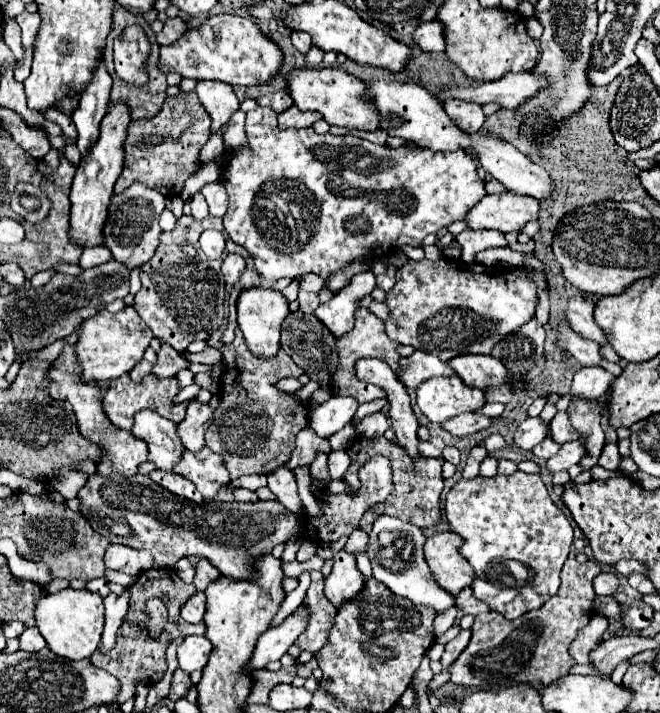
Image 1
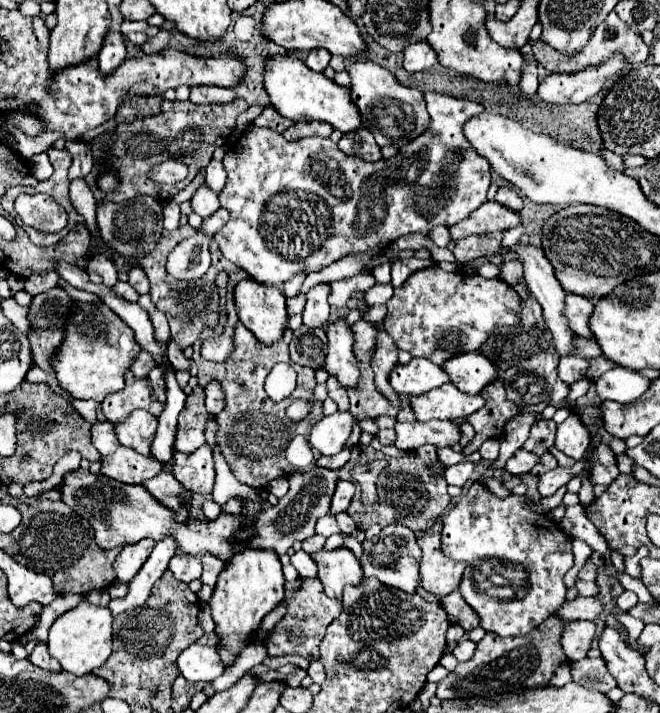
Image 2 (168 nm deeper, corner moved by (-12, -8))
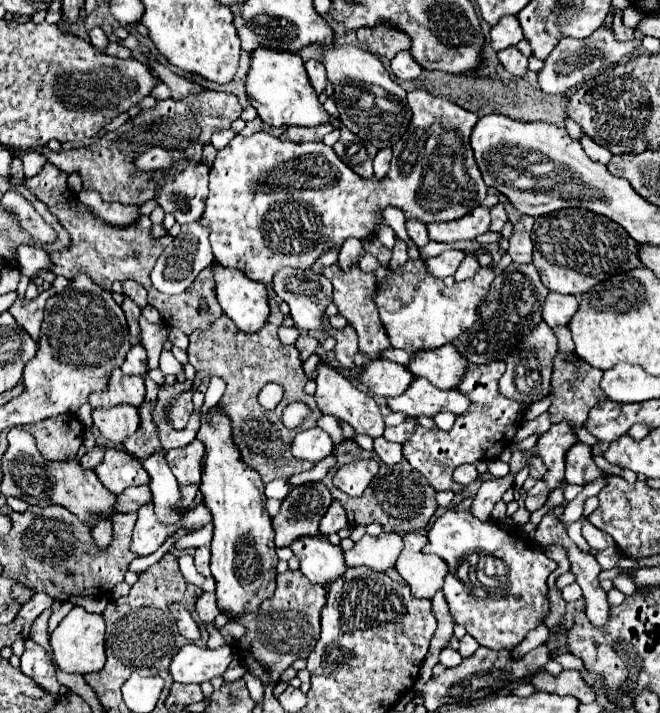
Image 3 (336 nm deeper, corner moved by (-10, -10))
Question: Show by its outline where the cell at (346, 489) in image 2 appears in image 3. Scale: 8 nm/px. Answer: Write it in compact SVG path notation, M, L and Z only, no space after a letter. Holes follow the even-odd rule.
M332 502L332 506L328 508L326 516L320 522L320 534L328 536L328 534L334 534L334 532L338 532L340 528L346 528L346 526L348 526L348 520L346 520L346 512L344 512L342 504Z

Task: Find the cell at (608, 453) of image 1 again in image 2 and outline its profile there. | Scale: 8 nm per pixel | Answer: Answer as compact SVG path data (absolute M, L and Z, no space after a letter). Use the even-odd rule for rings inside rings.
M608 444L596 446L592 452L592 484L604 484L610 486L618 478L618 466L616 466L616 454Z

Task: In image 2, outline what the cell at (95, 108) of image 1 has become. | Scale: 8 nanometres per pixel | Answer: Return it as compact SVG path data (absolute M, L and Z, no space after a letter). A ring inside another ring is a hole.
M110 32L98 54L98 64L100 64L102 76L110 76L118 68L118 64L124 60L126 60L126 46L124 46L122 34Z

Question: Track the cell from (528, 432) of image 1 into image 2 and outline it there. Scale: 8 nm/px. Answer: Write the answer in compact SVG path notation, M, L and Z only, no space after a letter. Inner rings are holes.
M520 448L520 450L516 450L516 452L514 452L514 456L512 456L506 464L508 464L508 468L510 468L510 474L514 474L514 476L516 476L516 474L530 472L530 470L534 468L536 460L540 460L540 456L538 456L538 454L530 452L530 450L526 450L526 448Z

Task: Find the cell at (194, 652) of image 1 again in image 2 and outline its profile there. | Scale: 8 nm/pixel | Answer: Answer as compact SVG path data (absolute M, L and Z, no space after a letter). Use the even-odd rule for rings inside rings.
M198 644L188 646L178 656L178 668L182 676L190 682L212 682L224 672L218 650L208 646L198 646Z

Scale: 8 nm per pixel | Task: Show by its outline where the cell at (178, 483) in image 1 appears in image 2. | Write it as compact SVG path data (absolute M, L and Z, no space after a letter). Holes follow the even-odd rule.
M160 472L152 480L144 482L144 486L170 510L176 510L176 506L180 506L180 494L188 494L188 490L184 490L184 486L180 486L180 482L176 482L176 478L166 472Z

